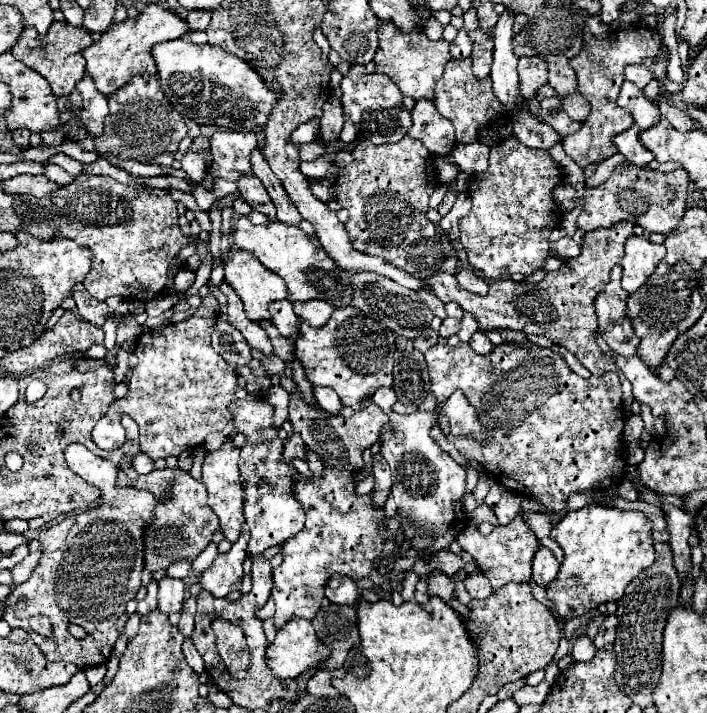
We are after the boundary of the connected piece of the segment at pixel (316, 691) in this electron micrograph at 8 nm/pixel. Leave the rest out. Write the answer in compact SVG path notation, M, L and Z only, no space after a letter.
M319 670L307 684L307 692L313 696L333 696L337 690L333 688L333 678L343 678L343 670Z

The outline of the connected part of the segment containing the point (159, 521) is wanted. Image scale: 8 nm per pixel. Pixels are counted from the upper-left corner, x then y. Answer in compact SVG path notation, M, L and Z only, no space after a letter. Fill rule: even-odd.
M163 468L163 470L153 470L147 476L139 476L139 480L135 480L135 488L149 490L155 496L161 496L161 504L155 512L155 520L147 528L145 568L155 572L155 570L169 568L177 560L197 558L211 542L213 532L219 528L215 512L207 506L207 490L203 488L203 484L193 480L185 470ZM169 484L173 484L171 492L167 492ZM167 496L173 496L173 498L167 498Z

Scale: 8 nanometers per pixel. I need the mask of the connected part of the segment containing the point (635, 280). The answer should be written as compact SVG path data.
M631 236L625 244L625 258L621 262L623 266L623 288L633 294L637 288L641 288L647 278L655 272L657 264L665 256L663 244L653 244L643 236Z

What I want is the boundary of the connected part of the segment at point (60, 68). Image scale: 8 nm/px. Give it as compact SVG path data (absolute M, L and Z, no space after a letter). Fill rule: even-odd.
M53 22L49 32L43 38L37 38L33 28L25 28L23 36L19 38L17 46L11 52L17 60L27 64L31 70L39 72L51 84L51 90L55 96L69 98L71 92L75 90L75 84L85 76L85 60L81 52L91 44L93 44L91 34L85 28L77 28L71 24L63 24L63 22Z

